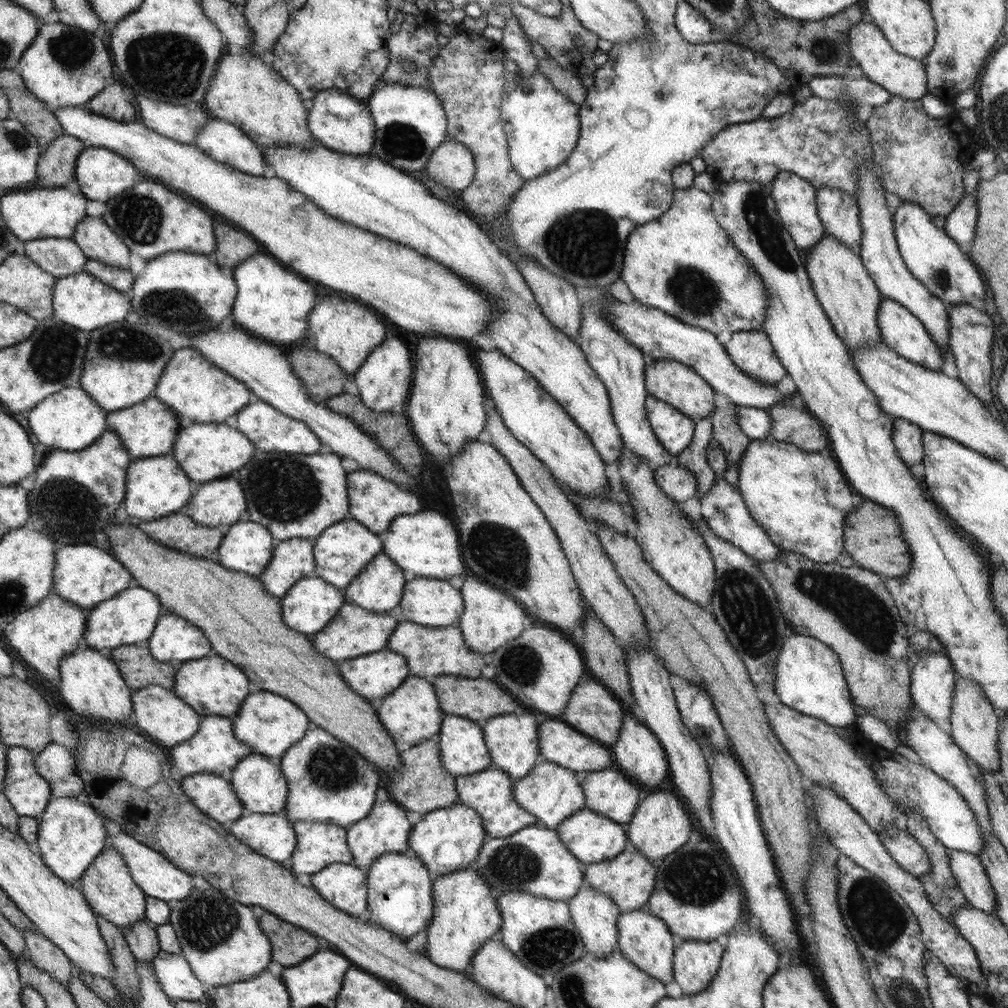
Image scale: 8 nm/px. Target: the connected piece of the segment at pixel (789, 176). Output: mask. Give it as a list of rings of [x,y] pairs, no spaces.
[[[780,171],[768,187],[771,189],[771,196],[775,199],[776,212],[779,213],[784,228],[791,233],[792,240],[808,252],[826,234],[826,226],[819,217],[816,200],[818,189],[811,181],[798,176],[795,172],[788,171]]]

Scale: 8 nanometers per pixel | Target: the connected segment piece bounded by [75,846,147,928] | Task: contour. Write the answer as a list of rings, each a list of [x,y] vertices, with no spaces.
[[[109,846],[104,848],[95,862],[91,864],[91,867],[87,869],[83,878],[75,884],[78,885],[80,890],[83,890],[87,903],[94,909],[98,918],[101,916],[121,928],[146,919],[145,902],[147,893],[136,885],[123,856],[120,856],[115,848]]]

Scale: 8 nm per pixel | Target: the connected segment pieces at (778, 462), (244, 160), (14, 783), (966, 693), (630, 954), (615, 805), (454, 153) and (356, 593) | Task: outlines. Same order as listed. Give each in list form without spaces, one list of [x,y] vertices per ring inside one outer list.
[[[768,436],[752,440],[746,447],[736,486],[752,518],[776,546],[816,562],[834,563],[846,550],[844,523],[854,509],[852,488],[840,469],[832,458],[820,452],[808,452]]]
[[[222,119],[207,120],[195,138],[195,145],[208,156],[252,176],[263,176],[264,155],[238,125]]]
[[[12,747],[8,752],[8,780],[6,780],[5,794],[12,801],[16,811],[22,815],[19,824],[19,833],[25,841],[34,845],[37,840],[39,817],[47,810],[52,800],[51,786],[48,781],[40,777],[35,766],[35,754],[30,749]]]
[[[958,678],[951,711],[951,736],[955,744],[984,771],[996,773],[1000,769],[1000,755],[998,755],[998,720],[999,711],[985,698],[981,688],[973,680]]]
[[[646,908],[622,912],[618,918],[619,944],[618,950],[648,976],[668,984],[672,980],[672,950],[674,950],[674,934],[664,921],[648,912]]]
[[[618,769],[586,772],[581,775],[579,783],[582,784],[584,797],[587,798],[586,808],[600,816],[608,817],[618,824],[631,822],[645,793],[640,784]]]
[[[447,140],[428,159],[426,172],[436,184],[450,190],[464,190],[474,182],[474,154],[467,145]]]
[[[382,551],[343,593],[350,604],[370,612],[388,612],[402,602],[404,578],[408,578],[407,573],[402,572]]]

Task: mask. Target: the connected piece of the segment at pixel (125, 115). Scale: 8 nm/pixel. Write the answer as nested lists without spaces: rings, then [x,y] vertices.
[[[113,81],[108,88],[91,99],[86,107],[100,116],[111,117],[112,120],[132,122],[136,121],[136,108],[132,98],[132,90],[126,90],[119,81]]]

